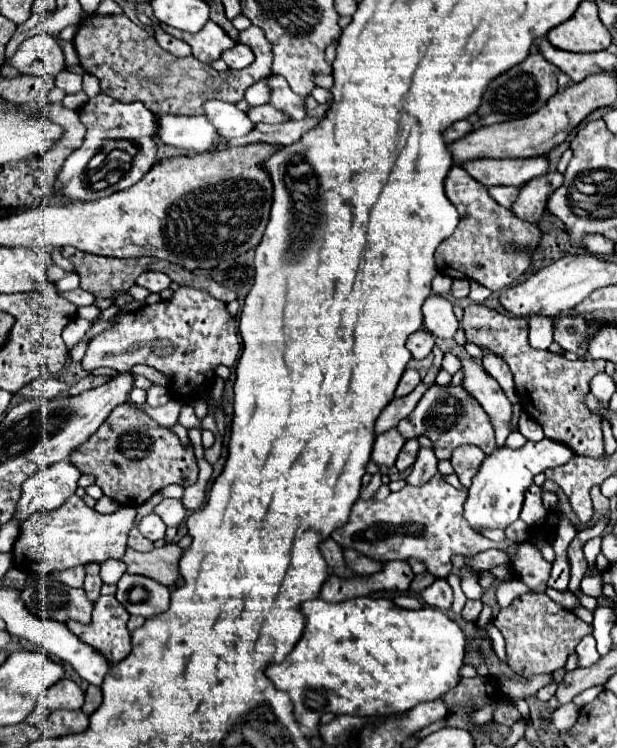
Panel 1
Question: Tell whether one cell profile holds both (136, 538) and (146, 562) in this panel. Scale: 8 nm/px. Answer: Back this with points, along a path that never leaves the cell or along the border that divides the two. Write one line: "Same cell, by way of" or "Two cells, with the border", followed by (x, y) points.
Two cells, with the border (127, 548), (132, 548), (136, 551), (141, 552), (150, 552), (155, 547)

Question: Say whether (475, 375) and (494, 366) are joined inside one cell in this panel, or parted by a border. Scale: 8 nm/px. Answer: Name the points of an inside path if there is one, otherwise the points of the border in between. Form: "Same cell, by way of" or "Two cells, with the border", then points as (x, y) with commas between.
Two cells, with the border (481, 364), (484, 371), (498, 382), (506, 397), (513, 404)

